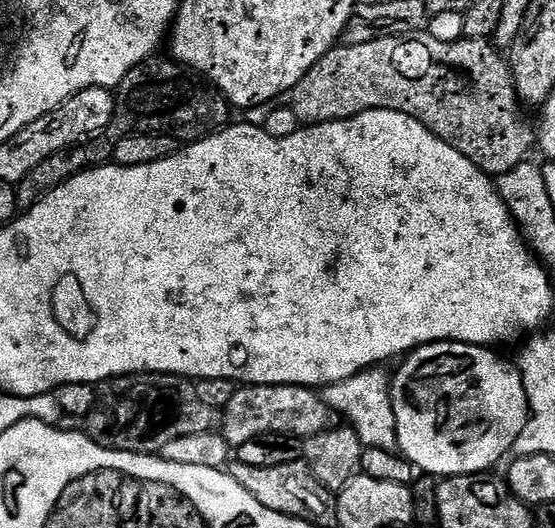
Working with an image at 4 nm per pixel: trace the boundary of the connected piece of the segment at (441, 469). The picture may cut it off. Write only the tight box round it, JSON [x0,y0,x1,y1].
[389,340,529,478]

